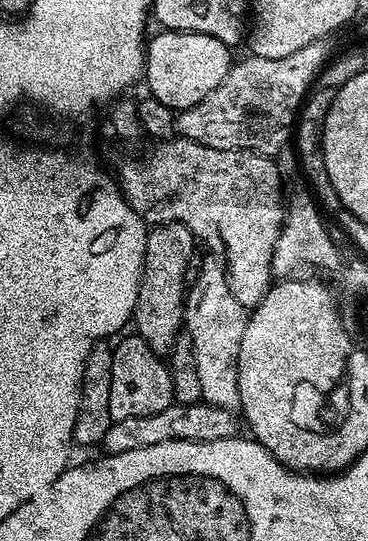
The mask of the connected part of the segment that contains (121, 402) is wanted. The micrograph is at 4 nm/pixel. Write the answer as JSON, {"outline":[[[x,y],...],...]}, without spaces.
{"outline":[[[128,335],[120,338],[125,340],[117,339],[112,350],[112,369],[110,370],[110,418],[112,421],[158,414],[174,402],[167,363],[141,336]]]}

